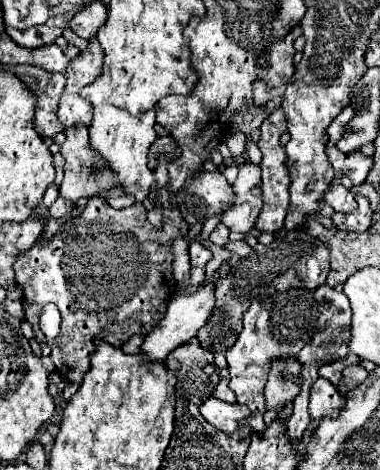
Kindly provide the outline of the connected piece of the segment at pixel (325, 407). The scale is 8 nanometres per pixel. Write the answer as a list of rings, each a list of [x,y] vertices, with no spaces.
[[[317,379],[311,385],[311,401],[309,401],[309,415],[313,421],[319,421],[321,417],[335,417],[345,403],[345,397],[325,379]]]

